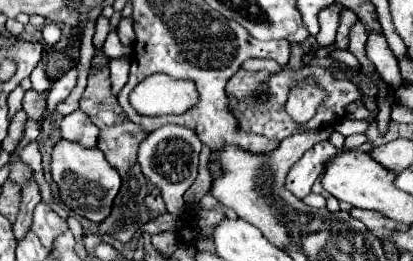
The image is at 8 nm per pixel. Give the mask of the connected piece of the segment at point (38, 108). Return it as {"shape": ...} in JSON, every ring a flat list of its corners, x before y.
{"shape":[[35,89,25,91,25,97,23,97,23,111,25,111,29,117,37,119,37,117,43,113,43,109,45,109,47,97,49,97,49,91,43,91,43,93,37,93]]}

